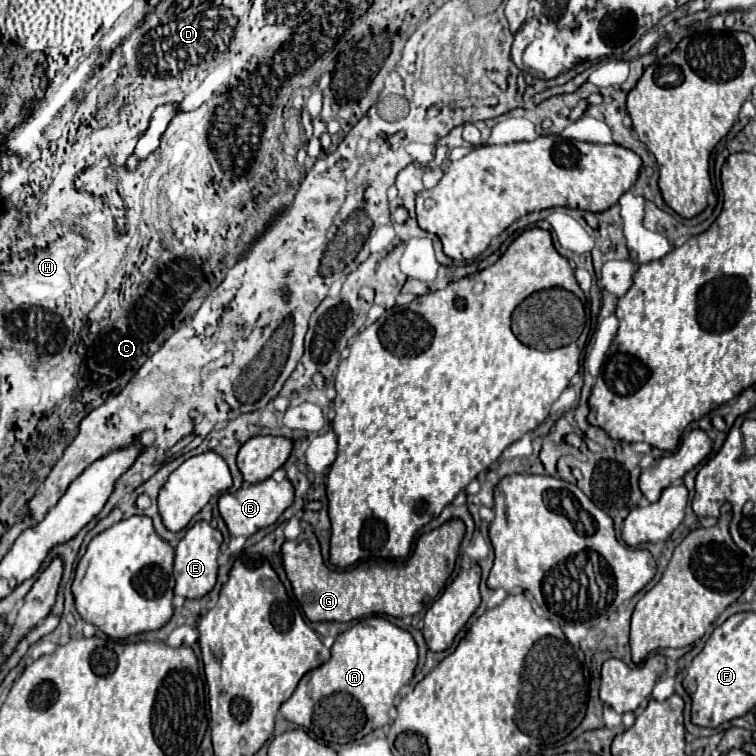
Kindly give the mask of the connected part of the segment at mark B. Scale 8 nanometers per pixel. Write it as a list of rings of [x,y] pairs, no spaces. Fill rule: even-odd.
[[[267,478],[259,484],[249,484],[239,488],[235,494],[221,494],[217,506],[219,506],[219,514],[225,522],[225,526],[229,528],[231,536],[245,536],[249,538],[251,534],[255,534],[261,528],[271,526],[293,502],[293,486],[289,480],[283,482],[275,482],[273,478]]]

